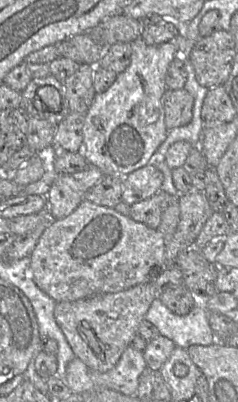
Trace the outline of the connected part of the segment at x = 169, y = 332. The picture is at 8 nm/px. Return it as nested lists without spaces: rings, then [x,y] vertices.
[[[158,297],[151,303],[145,320],[152,323],[161,336],[172,340],[176,347],[208,346],[219,341],[209,325],[209,311],[203,303],[195,305],[186,315],[170,311]]]

